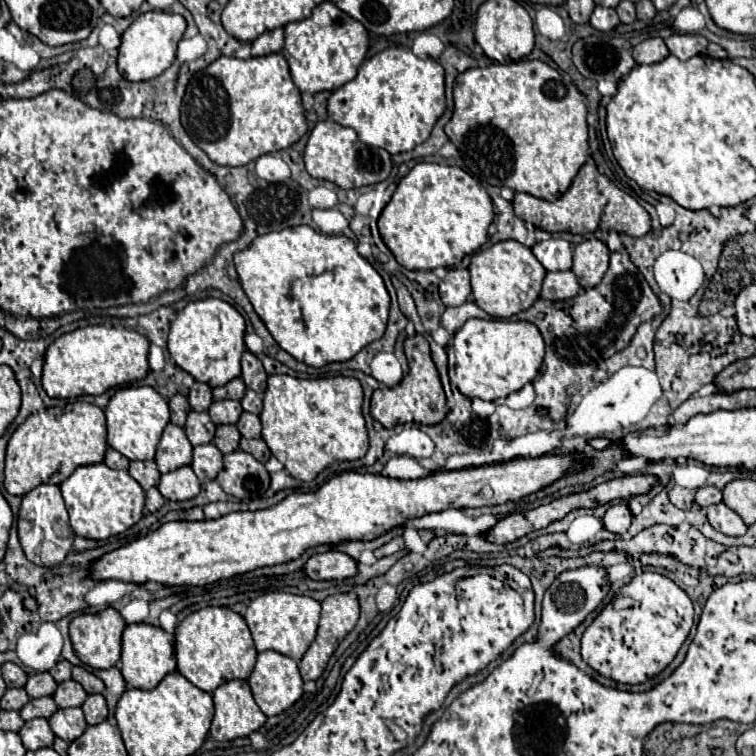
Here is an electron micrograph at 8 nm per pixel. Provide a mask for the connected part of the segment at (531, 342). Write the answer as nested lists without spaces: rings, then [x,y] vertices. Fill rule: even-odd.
[[[471,318],[455,332],[447,349],[448,376],[463,396],[493,402],[531,382],[543,364],[543,354],[545,342],[535,324],[523,320]]]

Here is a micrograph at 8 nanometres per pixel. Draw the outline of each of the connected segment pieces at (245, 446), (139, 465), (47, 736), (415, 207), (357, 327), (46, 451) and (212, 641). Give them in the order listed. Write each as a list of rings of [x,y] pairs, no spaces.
[[[243,438],[243,440],[241,440],[241,450],[253,454],[253,456],[255,456],[259,462],[263,462],[263,464],[271,458],[271,452],[269,452],[269,448],[267,448],[267,444],[265,444],[263,440]]]
[[[145,460],[145,462],[131,462],[129,464],[129,474],[141,484],[143,490],[149,490],[153,486],[157,486],[159,482],[159,470],[157,464],[153,460]]]
[[[35,718],[35,720],[25,722],[25,726],[19,730],[19,736],[27,750],[39,750],[45,746],[53,746],[53,740],[55,740],[55,734],[49,728],[49,722],[45,718]]]
[[[415,164],[383,208],[379,216],[379,232],[395,260],[407,270],[433,270],[437,266],[453,268],[461,264],[463,256],[477,252],[487,242],[487,228],[493,222],[493,216],[493,202],[477,178],[471,178],[457,166]]]
[[[309,226],[285,228],[257,236],[247,250],[235,254],[235,268],[255,312],[265,322],[275,342],[295,360],[321,368],[329,362],[353,358],[361,348],[383,336],[389,316],[389,294],[377,270],[357,252],[347,236],[327,236]]]
[[[83,399],[65,407],[43,408],[31,414],[11,436],[5,458],[5,490],[25,496],[41,482],[61,484],[79,466],[99,464],[107,450],[106,418],[103,410]]]
[[[209,606],[187,616],[175,632],[175,656],[177,670],[197,688],[213,692],[223,682],[233,678],[247,678],[255,666],[257,650],[251,632],[237,612],[231,608]]]

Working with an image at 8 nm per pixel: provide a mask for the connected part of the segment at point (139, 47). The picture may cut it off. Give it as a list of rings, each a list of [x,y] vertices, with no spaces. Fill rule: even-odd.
[[[157,10],[141,14],[121,36],[119,58],[117,58],[119,72],[131,82],[151,80],[151,78],[163,74],[175,60],[175,50],[177,50],[179,40],[183,38],[185,26],[187,24],[181,14],[157,12]]]

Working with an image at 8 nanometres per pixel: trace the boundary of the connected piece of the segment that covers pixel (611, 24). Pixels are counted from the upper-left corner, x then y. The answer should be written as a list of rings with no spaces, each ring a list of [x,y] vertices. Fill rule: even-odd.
[[[597,6],[591,14],[591,26],[595,30],[601,30],[601,32],[607,32],[607,30],[613,30],[619,26],[619,18],[617,18],[617,12],[613,8],[601,8]]]

